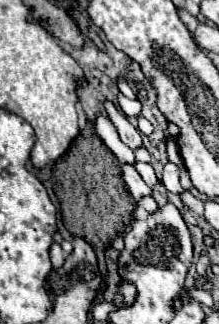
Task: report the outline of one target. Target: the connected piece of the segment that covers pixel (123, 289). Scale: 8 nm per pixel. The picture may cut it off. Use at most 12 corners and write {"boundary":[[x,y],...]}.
{"boundary":[[121,283],[119,293],[123,305],[129,307],[137,297],[137,289],[133,283]]}

